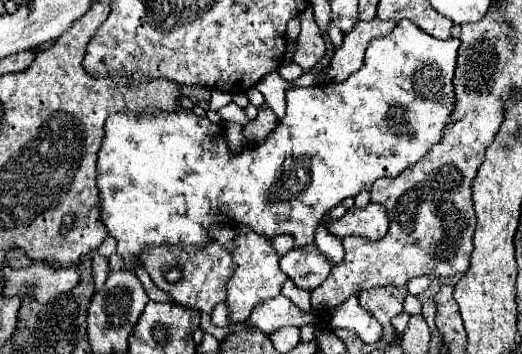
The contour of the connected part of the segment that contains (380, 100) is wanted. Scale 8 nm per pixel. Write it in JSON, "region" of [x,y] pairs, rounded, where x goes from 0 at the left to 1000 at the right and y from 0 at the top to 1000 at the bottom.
{"region":[[[766,56],[759,79],[709,119],[701,141],[697,181],[686,203],[678,203],[667,226],[659,232],[632,232],[625,243],[559,243],[548,254],[548,288],[552,288],[552,322],[548,333],[529,356],[529,373],[517,379],[502,407],[479,407],[471,412],[460,435],[441,435],[433,412],[429,359],[423,350],[402,345],[398,333],[379,333],[372,316],[345,311],[341,322],[295,322],[284,333],[241,333],[241,322],[215,322],[203,339],[203,379],[188,429],[188,531],[195,554],[195,627],[207,644],[211,667],[226,684],[222,718],[238,734],[238,751],[249,763],[276,757],[272,723],[280,706],[299,701],[299,695],[387,695],[398,684],[398,638],[402,633],[431,630],[448,621],[456,633],[479,638],[487,655],[506,661],[513,672],[533,667],[533,661],[556,661],[563,672],[563,701],[590,695],[602,684],[602,661],[609,644],[613,616],[644,576],[651,576],[667,554],[682,554],[693,537],[709,537],[716,508],[724,503],[751,503],[774,486],[778,475],[793,469],[805,458],[835,407],[839,390],[847,390],[847,356],[854,356],[854,333],[862,333],[862,311],[870,305],[870,198],[874,198],[874,158],[877,158],[881,113],[862,107],[862,113],[839,113],[793,73],[785,56]]]}

